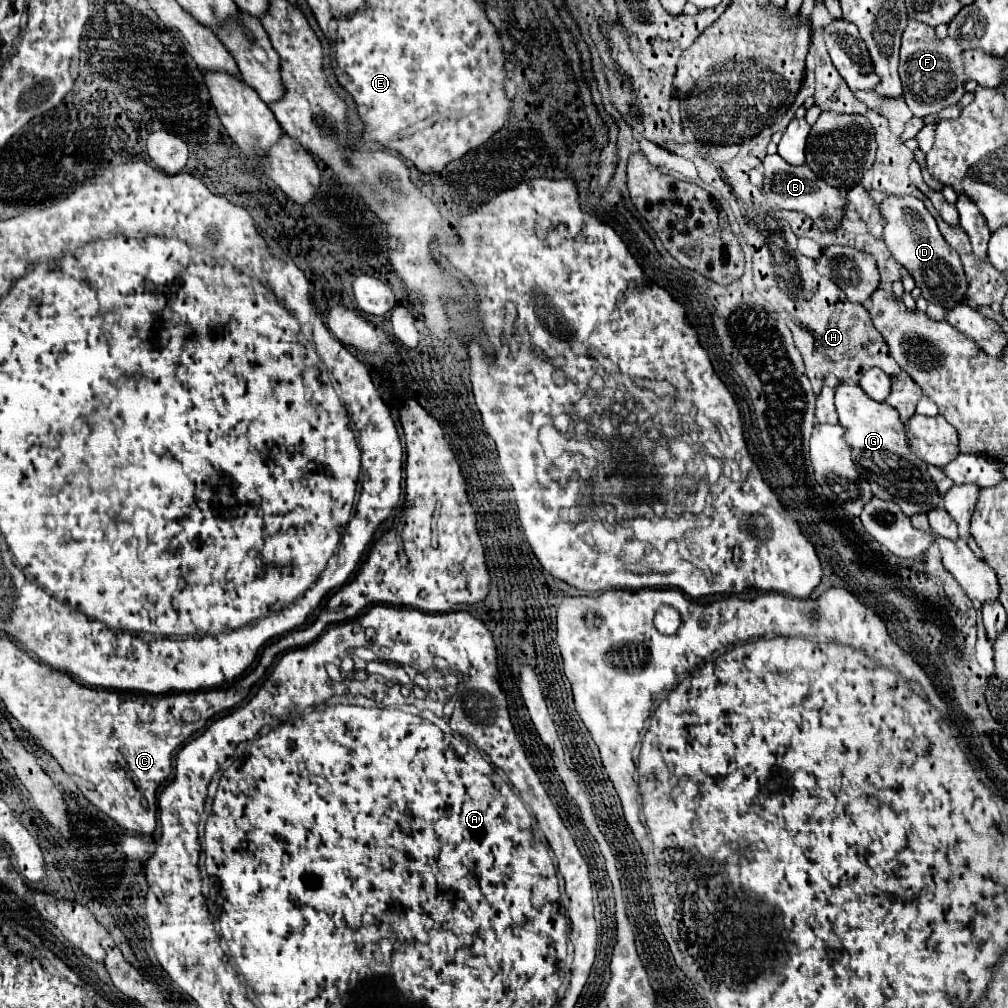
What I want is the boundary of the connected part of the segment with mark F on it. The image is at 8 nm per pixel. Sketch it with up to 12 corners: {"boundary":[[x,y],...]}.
{"boundary":[[910,20],[902,34],[904,102],[918,118],[956,104],[960,44]]}

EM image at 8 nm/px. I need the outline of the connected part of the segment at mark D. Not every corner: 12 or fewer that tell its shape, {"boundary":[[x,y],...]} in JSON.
{"boundary":[[912,196],[880,204],[884,242],[928,302],[962,302],[960,256]]}

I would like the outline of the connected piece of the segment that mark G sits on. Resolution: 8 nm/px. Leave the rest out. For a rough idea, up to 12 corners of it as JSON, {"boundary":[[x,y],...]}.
{"boundary":[[858,384],[834,404],[852,462],[908,516],[940,498],[906,426]]}

